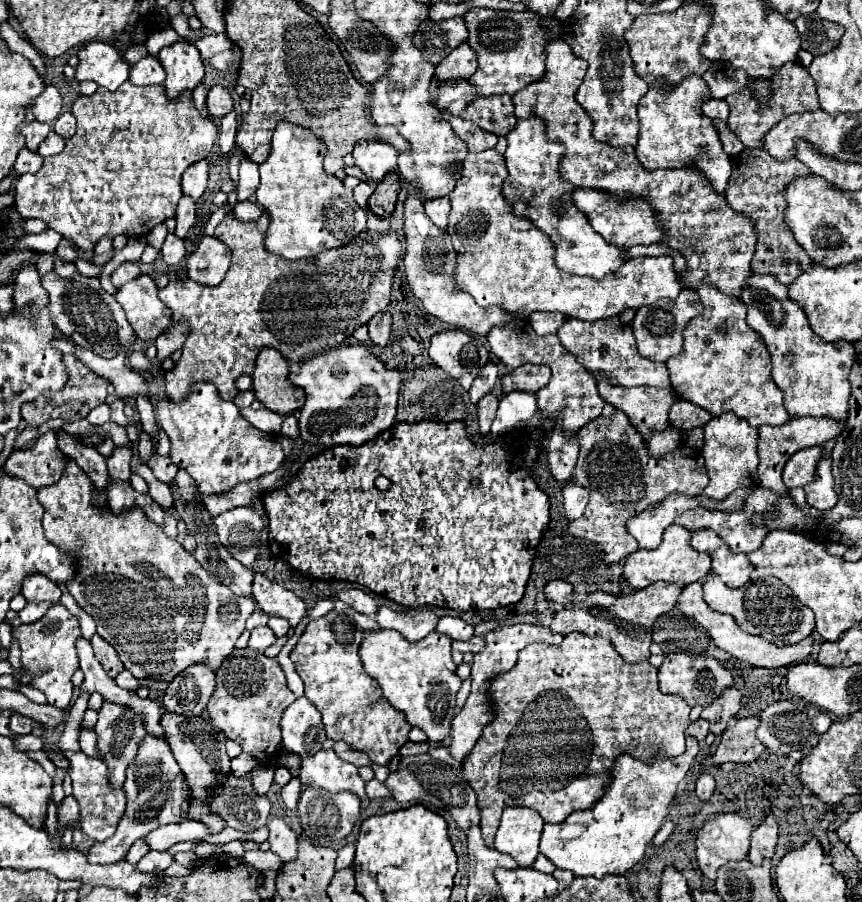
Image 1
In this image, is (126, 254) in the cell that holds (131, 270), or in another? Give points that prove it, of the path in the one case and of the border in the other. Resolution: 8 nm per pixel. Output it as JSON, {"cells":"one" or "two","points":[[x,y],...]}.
{"cells":"two","points":[[118,289],[110,280],[112,272],[120,264],[124,264],[124,262],[140,261]]}

